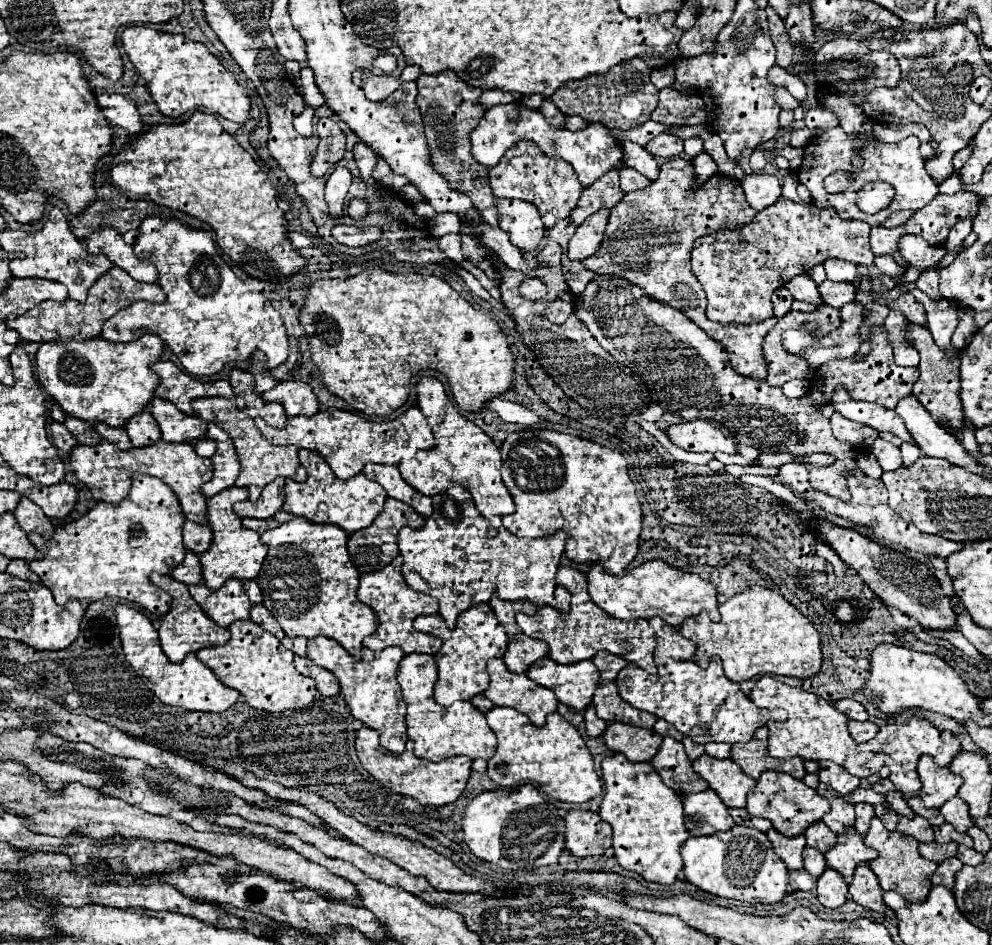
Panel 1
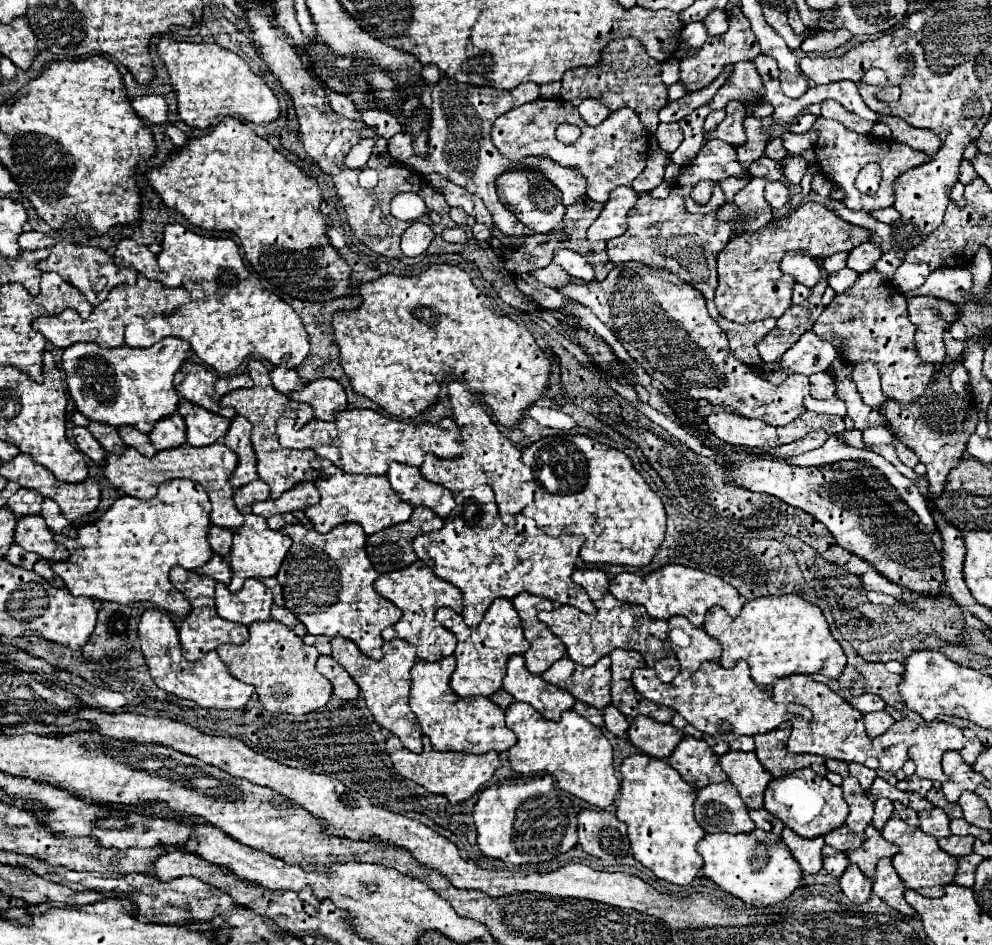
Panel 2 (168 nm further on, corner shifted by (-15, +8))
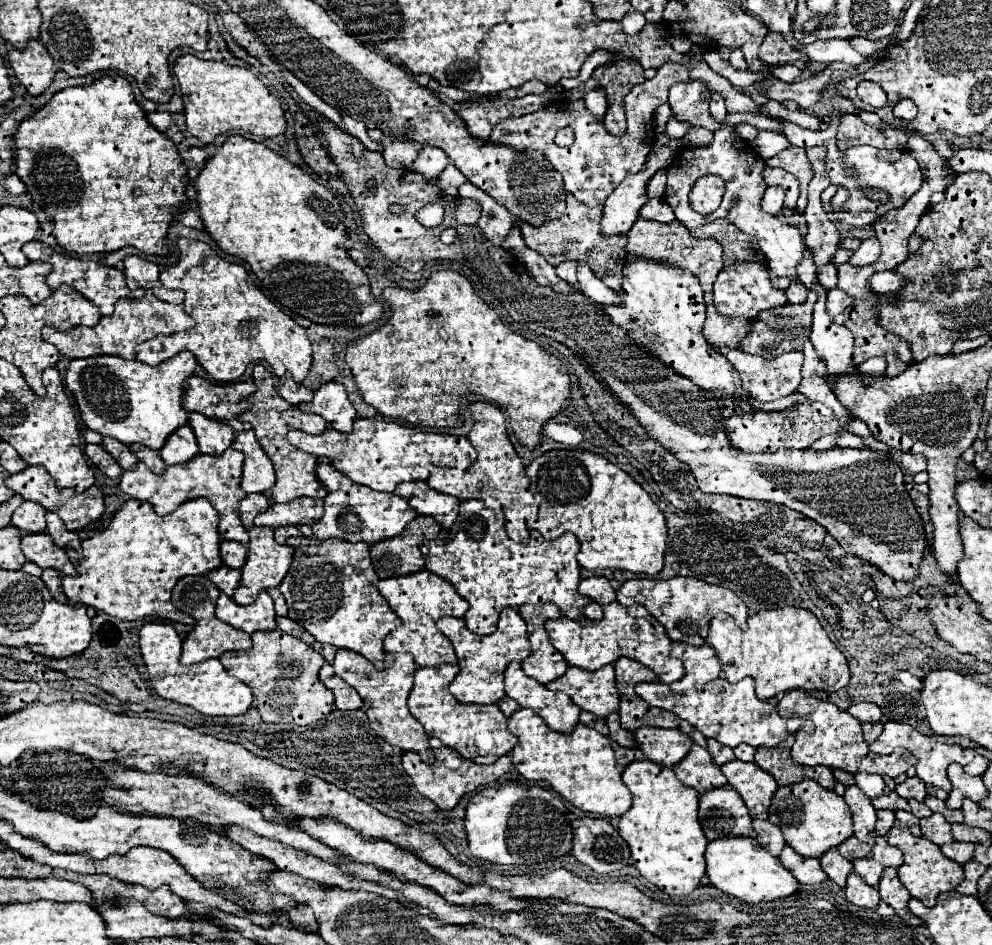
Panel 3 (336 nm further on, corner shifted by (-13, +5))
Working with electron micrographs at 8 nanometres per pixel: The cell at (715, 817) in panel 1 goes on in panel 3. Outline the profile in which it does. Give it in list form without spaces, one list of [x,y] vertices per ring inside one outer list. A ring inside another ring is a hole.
[[[732,787],[710,789],[700,797],[700,825],[708,841],[722,837],[756,837],[752,817]]]

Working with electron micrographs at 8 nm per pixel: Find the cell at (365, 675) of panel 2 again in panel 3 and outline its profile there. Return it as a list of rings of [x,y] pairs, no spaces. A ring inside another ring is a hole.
[[[340,649],[332,665],[336,675],[342,677],[346,683],[350,683],[358,691],[358,695],[364,699],[368,707],[366,713],[370,719],[370,727],[376,731],[378,737],[382,737],[386,743],[394,747],[400,747],[402,751],[418,753],[424,763],[430,763],[430,765],[434,763],[434,753],[428,745],[428,735],[424,727],[412,717],[406,705],[408,693],[414,683],[414,671],[416,671],[416,663],[408,653],[388,653],[384,659],[384,669],[378,671],[366,657],[348,649],[346,651]]]

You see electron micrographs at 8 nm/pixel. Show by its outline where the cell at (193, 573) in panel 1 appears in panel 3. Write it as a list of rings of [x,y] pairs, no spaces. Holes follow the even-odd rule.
[[[222,565],[220,569],[214,569],[214,571],[208,573],[208,579],[210,579],[220,591],[224,591],[228,597],[234,595],[234,589],[240,585],[240,577],[242,577],[240,571],[234,571],[234,569],[226,567],[226,565]]]

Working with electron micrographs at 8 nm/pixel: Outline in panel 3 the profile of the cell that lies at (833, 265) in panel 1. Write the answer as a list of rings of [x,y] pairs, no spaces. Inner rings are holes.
[[[868,237],[854,251],[854,255],[850,257],[850,263],[856,267],[864,267],[864,265],[872,265],[878,257],[880,257],[880,243],[876,237]]]

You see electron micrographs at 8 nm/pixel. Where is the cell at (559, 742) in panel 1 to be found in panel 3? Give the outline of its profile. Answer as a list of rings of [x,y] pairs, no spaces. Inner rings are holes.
[[[518,709],[508,721],[508,729],[518,737],[512,761],[524,779],[544,781],[574,807],[600,817],[622,817],[632,807],[632,795],[620,779],[614,749],[606,735],[586,725],[578,725],[572,735],[556,733],[532,709]]]

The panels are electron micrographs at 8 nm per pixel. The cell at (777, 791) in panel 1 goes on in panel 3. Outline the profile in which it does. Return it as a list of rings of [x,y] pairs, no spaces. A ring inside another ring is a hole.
[[[802,781],[796,785],[778,787],[768,821],[778,825],[786,843],[802,857],[818,859],[828,849],[838,847],[846,839],[852,837],[852,815],[846,801],[834,791],[822,789],[816,781]]]

